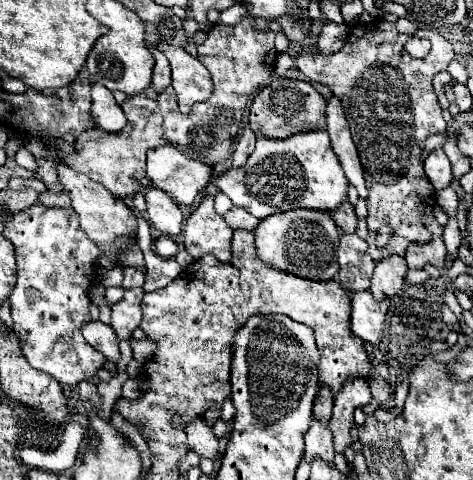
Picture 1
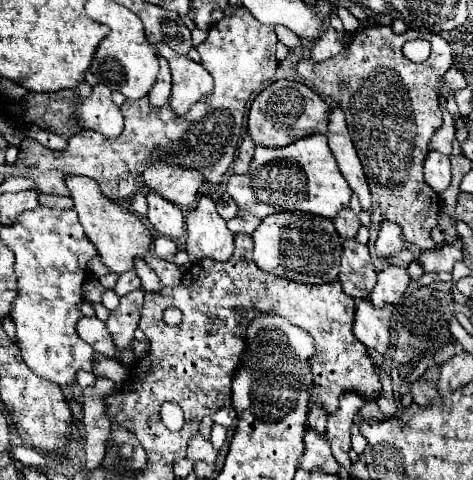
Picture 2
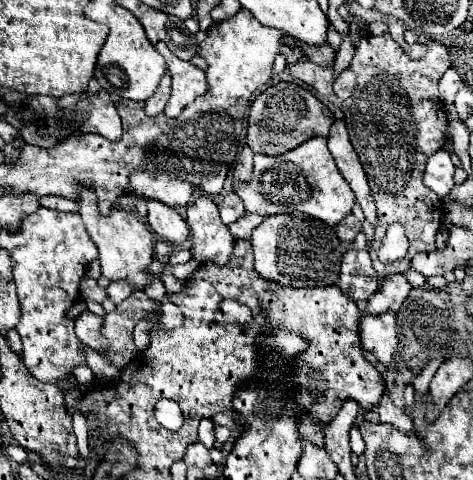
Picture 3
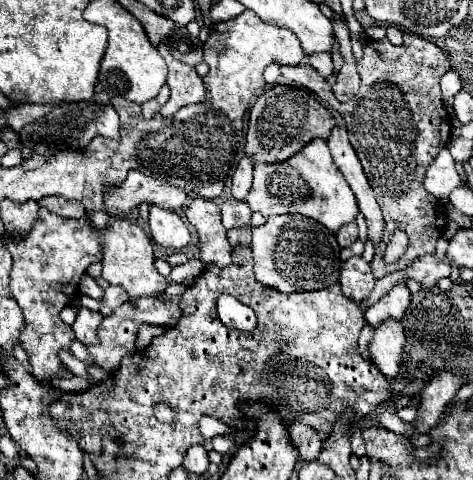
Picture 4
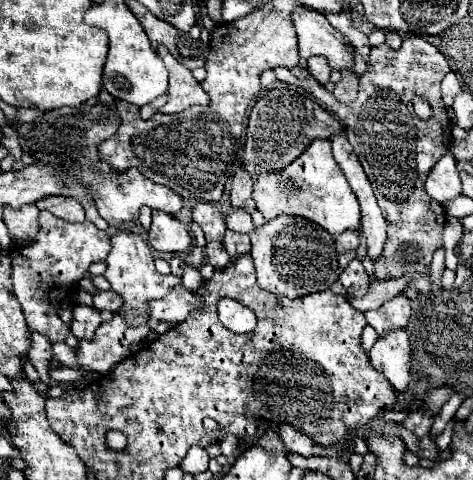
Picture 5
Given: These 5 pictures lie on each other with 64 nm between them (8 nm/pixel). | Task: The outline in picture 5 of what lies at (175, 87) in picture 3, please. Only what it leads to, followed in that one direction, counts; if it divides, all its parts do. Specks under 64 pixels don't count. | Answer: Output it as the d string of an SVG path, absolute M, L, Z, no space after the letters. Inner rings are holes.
M164 46L156 48L158 56L164 60L168 72L170 72L170 84L168 84L168 102L160 108L162 114L178 114L194 104L208 104L208 94L204 92L202 84L192 76L192 70L188 70L184 64L180 64Z

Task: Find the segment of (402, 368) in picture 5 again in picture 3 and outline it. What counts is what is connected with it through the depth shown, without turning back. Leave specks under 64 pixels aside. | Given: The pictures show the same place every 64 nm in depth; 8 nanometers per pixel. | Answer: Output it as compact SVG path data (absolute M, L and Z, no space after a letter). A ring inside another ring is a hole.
M362 310L358 334L362 340L362 348L372 352L384 366L388 366L398 344L396 316L394 314L372 316L366 310Z

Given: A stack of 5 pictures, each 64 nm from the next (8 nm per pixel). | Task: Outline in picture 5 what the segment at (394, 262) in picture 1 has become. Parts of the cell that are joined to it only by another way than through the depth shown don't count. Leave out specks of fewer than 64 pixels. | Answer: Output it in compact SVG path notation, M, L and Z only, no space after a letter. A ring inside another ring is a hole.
M400 292L396 298L388 300L380 308L366 312L368 324L378 334L384 334L386 330L394 330L394 328L404 328L408 318L410 318L410 298L404 292Z

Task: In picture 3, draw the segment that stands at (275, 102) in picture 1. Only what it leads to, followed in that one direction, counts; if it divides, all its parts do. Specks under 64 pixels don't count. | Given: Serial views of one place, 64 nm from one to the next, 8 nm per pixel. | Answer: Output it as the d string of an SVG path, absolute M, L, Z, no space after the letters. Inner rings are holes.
M276 82L264 90L250 106L248 146L254 154L284 154L308 138L328 136L332 112L308 88L294 82Z

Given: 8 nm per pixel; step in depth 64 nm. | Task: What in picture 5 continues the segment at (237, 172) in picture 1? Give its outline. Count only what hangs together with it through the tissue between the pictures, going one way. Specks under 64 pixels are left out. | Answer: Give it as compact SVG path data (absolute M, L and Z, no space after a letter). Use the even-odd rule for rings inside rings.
M314 140L292 164L288 164L288 168L272 174L266 172L264 176L256 178L252 200L256 210L260 210L266 220L280 214L294 214L320 224L330 234L340 234L350 228L356 230L360 226L360 208L356 196L336 164L328 140Z

